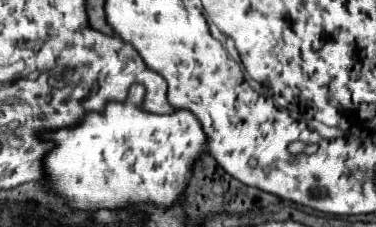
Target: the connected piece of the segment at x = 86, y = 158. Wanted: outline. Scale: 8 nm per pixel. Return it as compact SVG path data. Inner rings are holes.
M132 85L130 93L128 93L128 99L126 103L108 103L104 113L88 113L84 117L84 121L80 125L76 125L74 129L60 129L56 133L48 133L44 135L46 139L52 139L56 141L56 147L46 155L44 159L44 165L46 165L46 177L50 179L50 187L60 195L60 197L66 197L70 201L72 207L76 209L98 209L98 207L112 207L112 209L118 209L118 207L126 207L130 203L156 203L156 205L162 205L162 207L170 207L176 197L184 191L186 187L186 175L190 175L192 171L192 163L196 161L196 155L202 155L206 151L206 135L198 123L198 119L188 113L188 111L176 111L172 115L154 115L154 113L146 113L140 109L140 103L144 99L144 87L140 85Z

